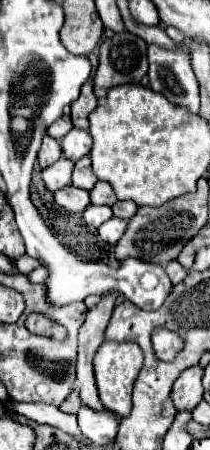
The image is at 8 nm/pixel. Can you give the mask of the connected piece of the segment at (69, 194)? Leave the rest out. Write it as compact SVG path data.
M66 186L54 194L56 204L66 208L68 212L84 212L90 206L90 196L86 190L80 190L76 186Z

